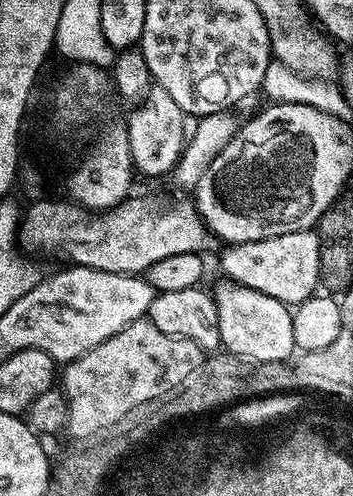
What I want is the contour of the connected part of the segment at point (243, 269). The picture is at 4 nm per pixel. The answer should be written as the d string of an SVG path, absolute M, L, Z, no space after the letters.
M312 229L289 231L260 241L227 246L220 257L221 274L234 283L256 289L266 296L276 297L289 307L297 307L317 292L322 279L319 269L319 237Z

